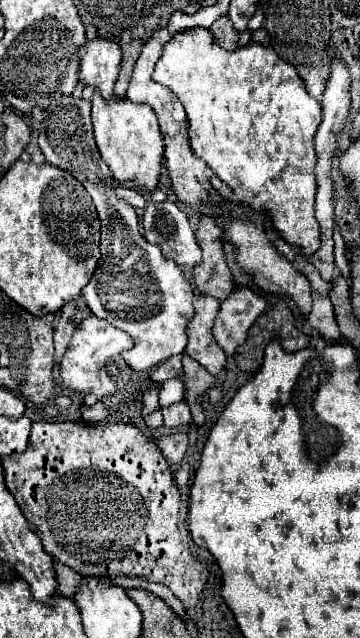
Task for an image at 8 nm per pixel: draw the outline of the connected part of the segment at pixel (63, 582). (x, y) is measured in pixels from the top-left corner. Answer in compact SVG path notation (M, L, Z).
M55 563L55 573L57 573L57 581L59 581L59 591L65 597L73 597L73 593L77 591L79 583L83 581L81 575L77 575L75 571L71 571L67 565L63 563Z

